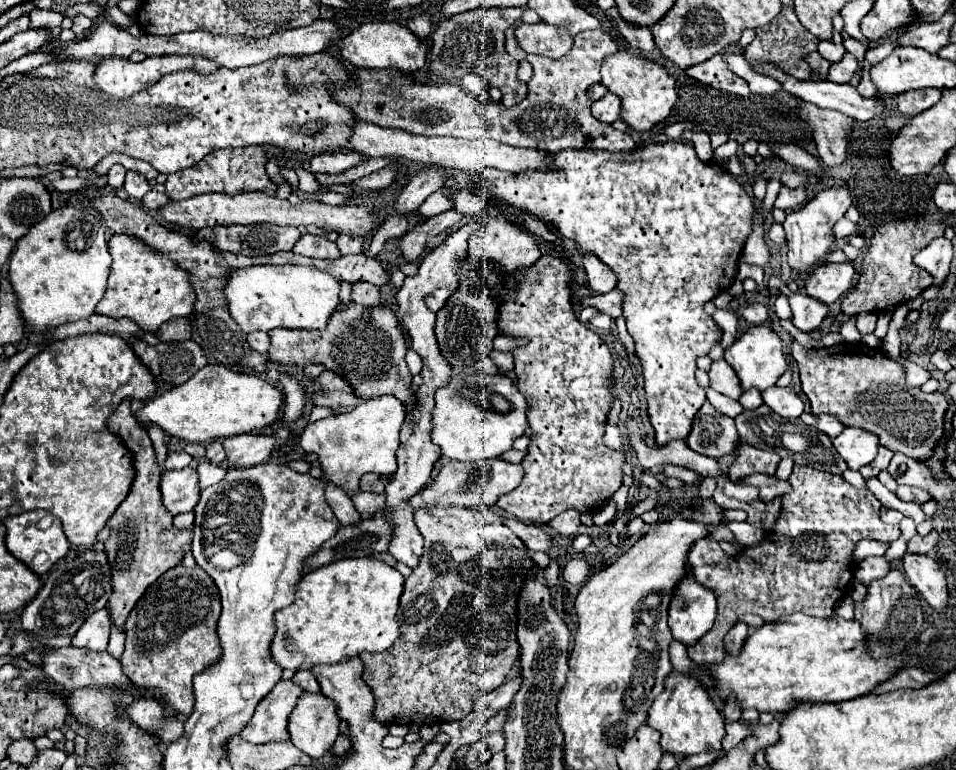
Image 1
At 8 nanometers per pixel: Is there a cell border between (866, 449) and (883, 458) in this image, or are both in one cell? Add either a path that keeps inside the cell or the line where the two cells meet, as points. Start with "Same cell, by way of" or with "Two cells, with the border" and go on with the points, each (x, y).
Two cells, with the border (859, 471), (861, 468), (868, 466), (870, 463), (872, 463), (872, 461), (874, 461), (876, 455), (878, 454), (879, 446)

